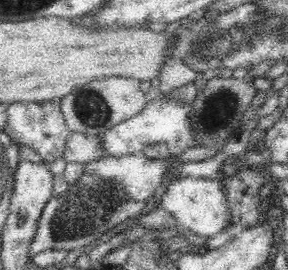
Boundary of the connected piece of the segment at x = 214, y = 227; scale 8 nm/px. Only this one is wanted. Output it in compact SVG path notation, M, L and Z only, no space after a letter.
M185 176L171 180L158 196L159 206L165 209L187 231L203 239L213 239L223 233L231 223L231 210L227 207L225 188L217 178Z

